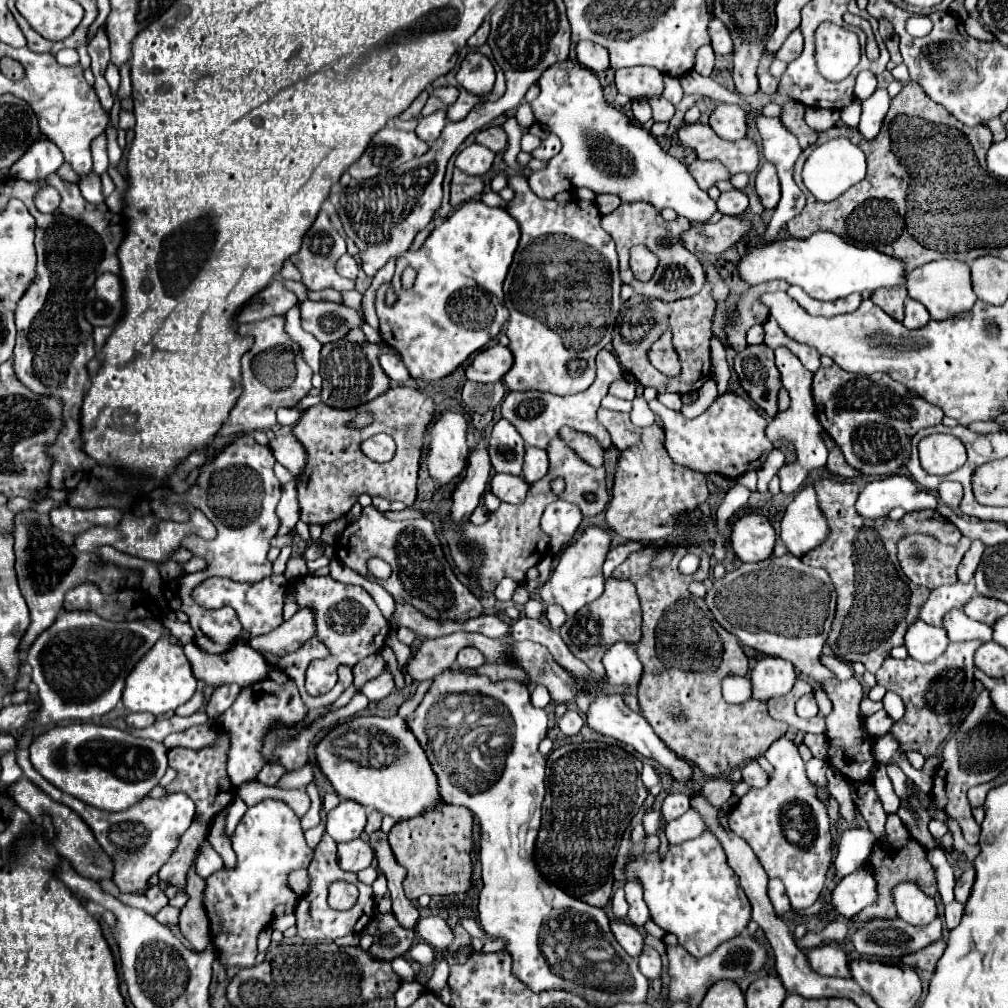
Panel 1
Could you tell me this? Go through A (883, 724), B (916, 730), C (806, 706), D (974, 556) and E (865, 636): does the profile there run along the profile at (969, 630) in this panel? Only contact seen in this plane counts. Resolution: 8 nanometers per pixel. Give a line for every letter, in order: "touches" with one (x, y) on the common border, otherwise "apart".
A: apart
B: touches (967, 640)
C: apart
D: apart
E: apart

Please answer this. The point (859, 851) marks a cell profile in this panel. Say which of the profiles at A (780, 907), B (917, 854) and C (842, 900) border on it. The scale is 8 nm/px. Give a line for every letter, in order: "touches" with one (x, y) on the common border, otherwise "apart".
A: apart
B: touches (871, 852)
C: touches (852, 872)

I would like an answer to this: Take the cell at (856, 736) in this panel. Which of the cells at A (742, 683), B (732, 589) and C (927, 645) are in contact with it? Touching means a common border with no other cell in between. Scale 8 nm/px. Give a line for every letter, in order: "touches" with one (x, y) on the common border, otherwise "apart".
A: apart
B: touches (827, 679)
C: apart

